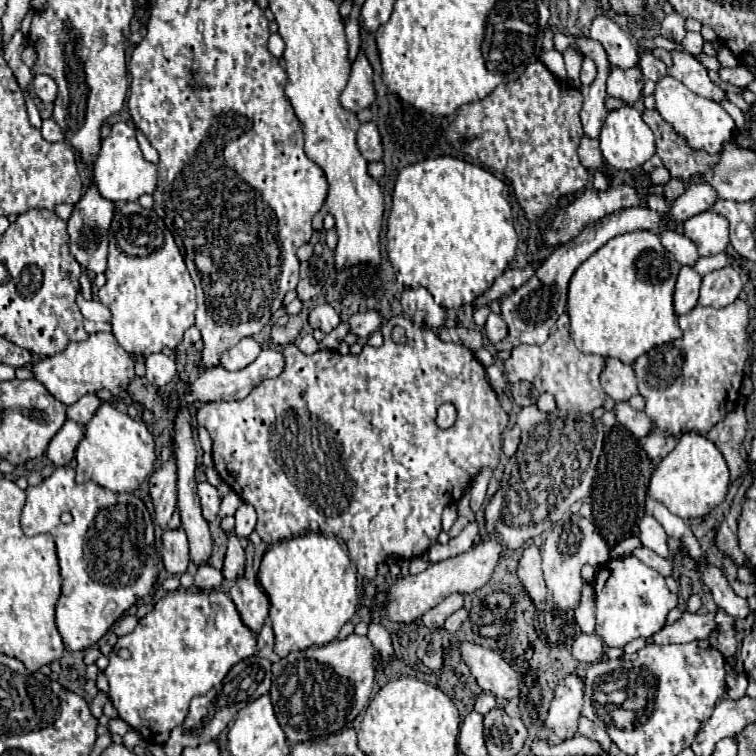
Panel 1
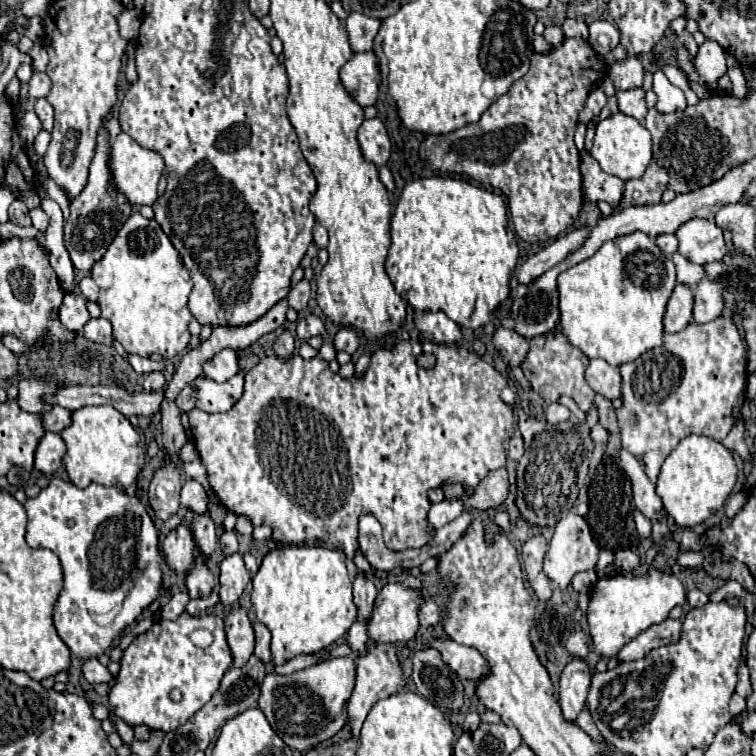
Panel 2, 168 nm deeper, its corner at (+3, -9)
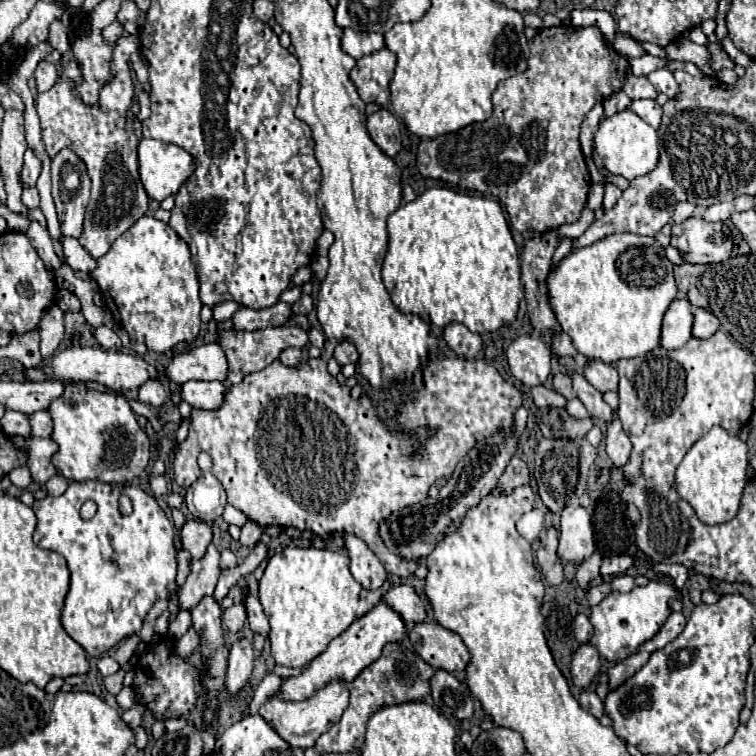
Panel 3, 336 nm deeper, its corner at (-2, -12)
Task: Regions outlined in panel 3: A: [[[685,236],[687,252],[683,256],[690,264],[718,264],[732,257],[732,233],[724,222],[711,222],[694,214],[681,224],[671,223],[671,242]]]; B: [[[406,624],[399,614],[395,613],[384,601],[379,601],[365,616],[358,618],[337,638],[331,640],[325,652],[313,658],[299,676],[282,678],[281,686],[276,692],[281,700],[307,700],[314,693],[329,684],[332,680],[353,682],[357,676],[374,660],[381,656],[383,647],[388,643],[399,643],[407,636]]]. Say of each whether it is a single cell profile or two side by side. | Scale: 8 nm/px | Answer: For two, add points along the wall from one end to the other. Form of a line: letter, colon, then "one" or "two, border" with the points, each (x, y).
A: one
B: one

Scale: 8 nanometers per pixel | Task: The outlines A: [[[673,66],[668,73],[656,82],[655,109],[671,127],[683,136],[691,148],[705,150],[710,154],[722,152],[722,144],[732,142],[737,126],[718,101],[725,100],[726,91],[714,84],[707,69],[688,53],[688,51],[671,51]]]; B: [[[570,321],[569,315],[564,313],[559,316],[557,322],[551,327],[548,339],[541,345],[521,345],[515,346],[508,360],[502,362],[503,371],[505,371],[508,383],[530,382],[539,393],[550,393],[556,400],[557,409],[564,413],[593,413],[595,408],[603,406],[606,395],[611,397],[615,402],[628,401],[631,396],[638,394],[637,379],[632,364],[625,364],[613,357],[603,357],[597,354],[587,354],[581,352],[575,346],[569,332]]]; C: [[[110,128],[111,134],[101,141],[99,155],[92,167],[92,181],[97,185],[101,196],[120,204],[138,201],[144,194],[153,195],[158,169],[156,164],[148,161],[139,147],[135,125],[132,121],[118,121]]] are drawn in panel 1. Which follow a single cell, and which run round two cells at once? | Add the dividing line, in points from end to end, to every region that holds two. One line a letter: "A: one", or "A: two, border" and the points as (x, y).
A: two, border (668, 72), (695, 94), (717, 101)
B: two, border (605, 357), (599, 374), (599, 382), (600, 387), (606, 394)
C: one

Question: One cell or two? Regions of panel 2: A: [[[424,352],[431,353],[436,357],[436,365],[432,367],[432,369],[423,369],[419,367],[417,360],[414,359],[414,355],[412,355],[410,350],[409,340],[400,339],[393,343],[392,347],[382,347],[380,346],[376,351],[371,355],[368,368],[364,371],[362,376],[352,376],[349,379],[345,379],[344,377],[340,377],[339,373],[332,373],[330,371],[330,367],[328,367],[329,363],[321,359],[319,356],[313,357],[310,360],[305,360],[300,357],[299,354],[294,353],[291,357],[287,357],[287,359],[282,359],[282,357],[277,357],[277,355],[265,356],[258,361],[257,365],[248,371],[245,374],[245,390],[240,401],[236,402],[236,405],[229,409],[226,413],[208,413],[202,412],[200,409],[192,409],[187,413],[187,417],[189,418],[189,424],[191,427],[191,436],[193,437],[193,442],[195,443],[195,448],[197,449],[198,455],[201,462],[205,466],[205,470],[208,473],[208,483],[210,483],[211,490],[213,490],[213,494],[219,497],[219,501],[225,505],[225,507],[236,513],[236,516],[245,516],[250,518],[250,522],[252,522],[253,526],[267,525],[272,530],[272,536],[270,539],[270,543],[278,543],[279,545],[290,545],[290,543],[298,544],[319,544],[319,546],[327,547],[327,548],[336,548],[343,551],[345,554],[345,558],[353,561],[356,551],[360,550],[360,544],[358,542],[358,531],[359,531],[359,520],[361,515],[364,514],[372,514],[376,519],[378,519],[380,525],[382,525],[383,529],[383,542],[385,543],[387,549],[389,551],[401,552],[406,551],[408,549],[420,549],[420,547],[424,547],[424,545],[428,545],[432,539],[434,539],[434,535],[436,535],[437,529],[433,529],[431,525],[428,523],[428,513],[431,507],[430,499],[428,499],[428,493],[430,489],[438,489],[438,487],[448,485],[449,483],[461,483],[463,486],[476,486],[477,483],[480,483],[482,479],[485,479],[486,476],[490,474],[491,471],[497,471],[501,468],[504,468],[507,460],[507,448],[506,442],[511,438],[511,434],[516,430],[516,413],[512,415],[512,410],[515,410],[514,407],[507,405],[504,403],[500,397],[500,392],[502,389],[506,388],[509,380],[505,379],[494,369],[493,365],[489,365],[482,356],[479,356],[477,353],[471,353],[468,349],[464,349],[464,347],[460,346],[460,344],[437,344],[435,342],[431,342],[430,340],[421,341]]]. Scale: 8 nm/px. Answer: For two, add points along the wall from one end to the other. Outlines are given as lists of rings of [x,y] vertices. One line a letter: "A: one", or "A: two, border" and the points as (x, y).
A: one

